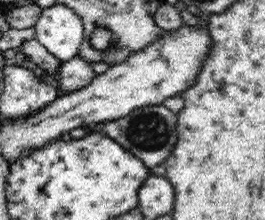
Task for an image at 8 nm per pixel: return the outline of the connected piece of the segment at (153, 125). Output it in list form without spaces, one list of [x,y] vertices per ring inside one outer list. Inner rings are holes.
[[[163,104],[140,108],[131,111],[126,118],[104,122],[102,129],[108,137],[114,139],[121,147],[136,155],[138,159],[142,159],[146,167],[150,169],[160,165],[176,145],[176,113],[172,113],[172,110]],[[144,117],[148,117],[148,119],[144,119]]]

